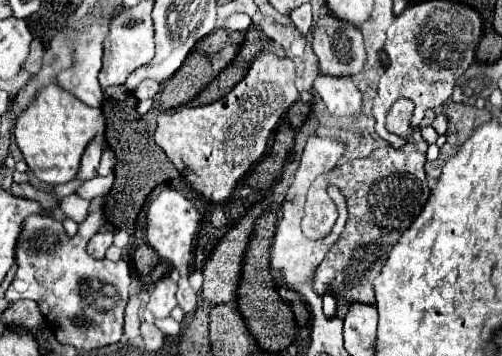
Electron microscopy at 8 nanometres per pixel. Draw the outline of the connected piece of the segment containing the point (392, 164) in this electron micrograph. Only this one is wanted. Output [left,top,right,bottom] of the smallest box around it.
[313,131,429,305]

